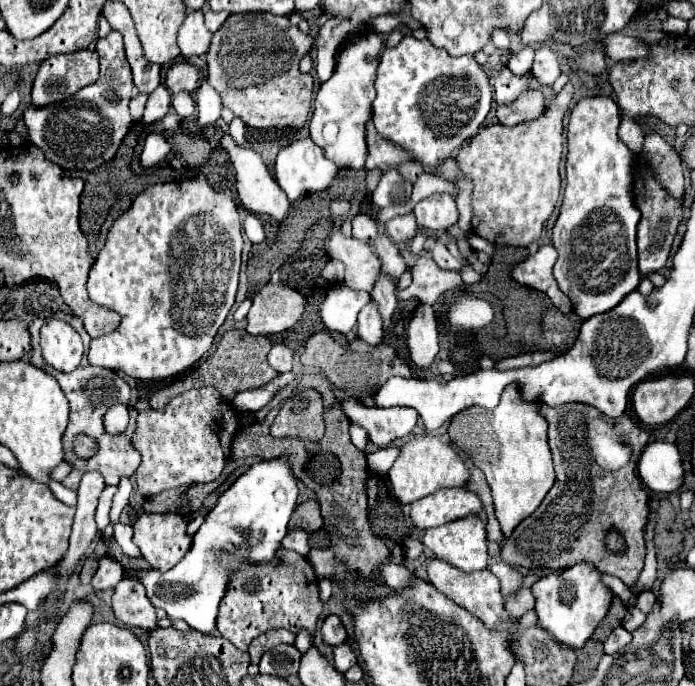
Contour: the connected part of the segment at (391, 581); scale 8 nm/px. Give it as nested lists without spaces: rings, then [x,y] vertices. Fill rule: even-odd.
[[[384,564],[382,570],[380,570],[380,576],[384,578],[384,582],[390,588],[398,590],[398,588],[404,588],[404,586],[408,588],[412,584],[410,580],[414,580],[412,576],[416,576],[416,574],[412,570],[408,570],[408,568],[400,566],[400,564]]]

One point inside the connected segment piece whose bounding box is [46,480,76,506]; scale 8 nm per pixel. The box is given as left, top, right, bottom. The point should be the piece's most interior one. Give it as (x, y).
(64, 494)

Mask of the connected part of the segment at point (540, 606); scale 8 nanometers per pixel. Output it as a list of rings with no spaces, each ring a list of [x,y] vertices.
[[[586,560],[540,578],[532,590],[536,596],[538,624],[546,628],[560,644],[570,648],[582,648],[586,644],[598,622],[606,616],[614,598],[612,590],[602,582],[602,572]]]

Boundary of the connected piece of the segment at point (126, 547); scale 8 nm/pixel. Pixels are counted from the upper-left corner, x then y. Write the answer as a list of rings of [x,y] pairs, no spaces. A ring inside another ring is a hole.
[[[116,524],[114,526],[114,538],[120,544],[120,548],[124,550],[124,554],[134,556],[134,558],[142,558],[140,550],[136,548],[136,544],[132,542],[132,526],[130,524]]]

